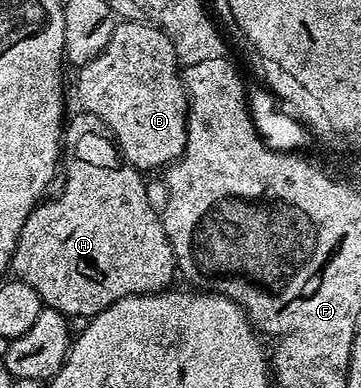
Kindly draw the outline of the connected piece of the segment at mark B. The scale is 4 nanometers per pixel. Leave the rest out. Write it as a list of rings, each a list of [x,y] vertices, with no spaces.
[[[137,20],[115,23],[114,33],[105,50],[95,60],[89,60],[77,69],[78,100],[92,115],[106,120],[116,147],[127,164],[139,170],[165,169],[173,165],[186,148],[187,87],[172,42],[160,27],[144,23]]]

